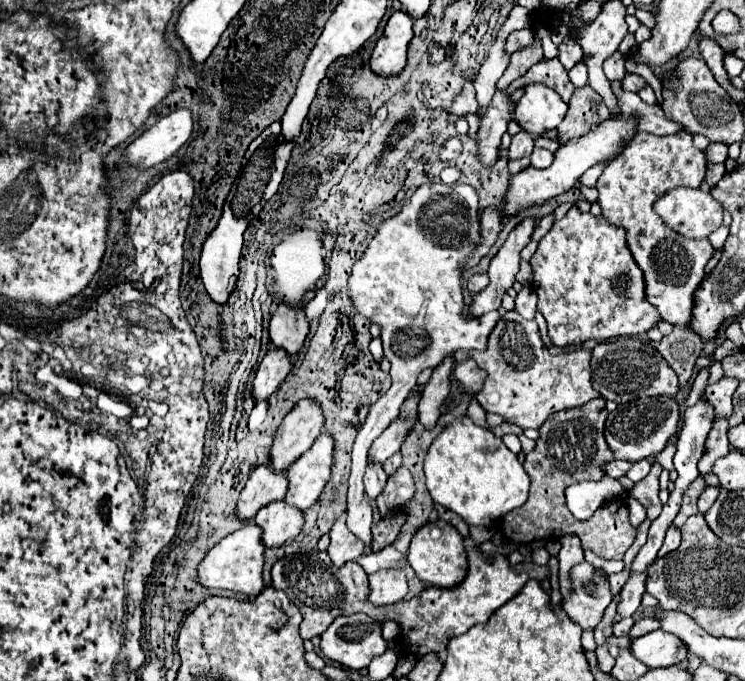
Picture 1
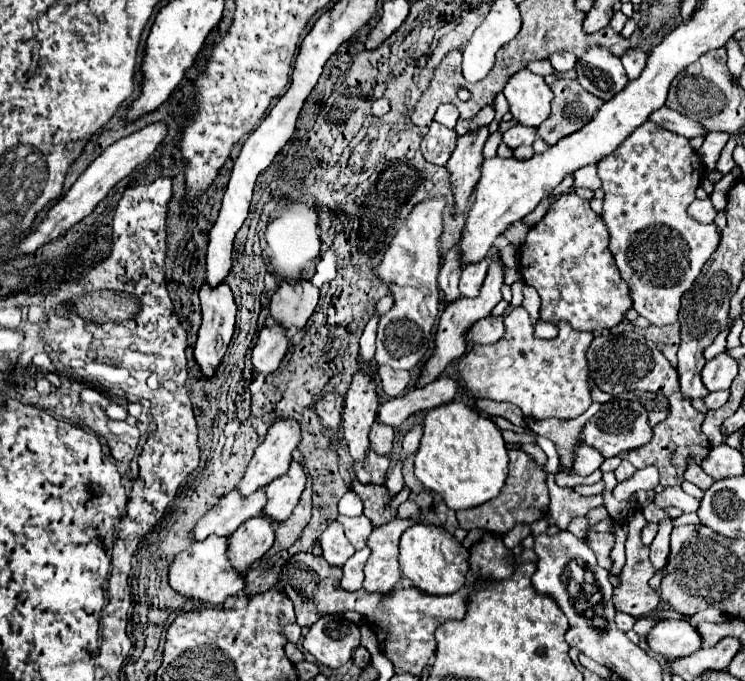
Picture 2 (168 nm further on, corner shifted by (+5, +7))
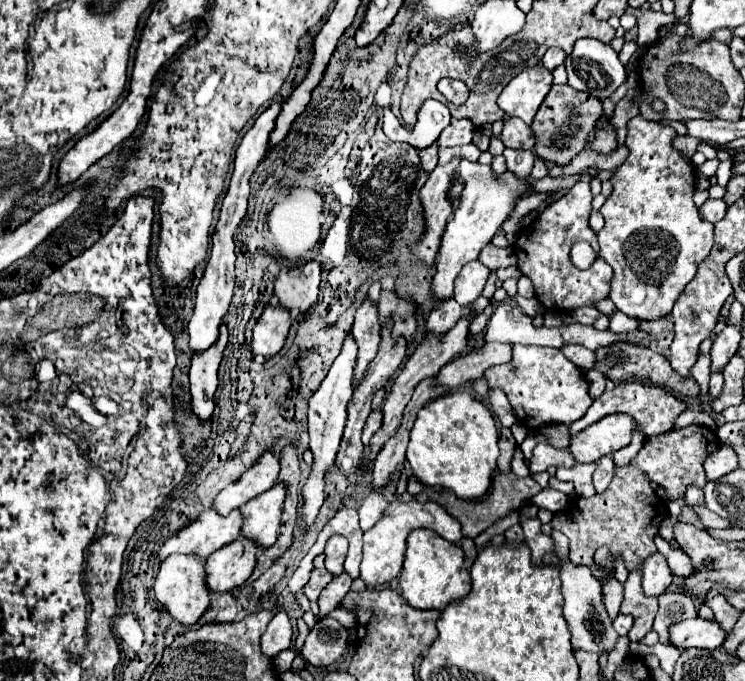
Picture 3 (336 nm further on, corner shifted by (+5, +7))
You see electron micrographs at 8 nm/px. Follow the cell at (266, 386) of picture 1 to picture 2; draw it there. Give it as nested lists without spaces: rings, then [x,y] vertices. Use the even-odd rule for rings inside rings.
[[[267,324],[261,328],[255,346],[253,346],[253,368],[261,374],[271,374],[279,368],[285,352],[289,348],[289,340],[285,328],[279,324]]]

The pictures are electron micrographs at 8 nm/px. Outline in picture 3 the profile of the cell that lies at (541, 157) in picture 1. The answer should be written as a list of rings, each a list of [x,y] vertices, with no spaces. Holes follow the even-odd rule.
[[[505,148],[503,156],[507,160],[507,168],[511,172],[515,172],[519,178],[529,178],[531,168],[533,168],[533,160],[535,154],[531,150],[513,150],[513,148]]]

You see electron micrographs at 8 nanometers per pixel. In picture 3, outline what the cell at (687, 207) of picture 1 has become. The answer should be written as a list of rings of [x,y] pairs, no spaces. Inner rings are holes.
[[[707,200],[701,208],[699,208],[699,212],[701,212],[701,218],[703,220],[707,220],[707,222],[717,222],[717,220],[721,220],[723,216],[725,216],[725,212],[727,212],[727,204],[723,202],[723,200]]]

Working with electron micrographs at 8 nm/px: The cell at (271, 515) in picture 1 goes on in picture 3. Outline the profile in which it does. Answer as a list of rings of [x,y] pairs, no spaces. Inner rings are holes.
[[[237,538],[229,546],[215,550],[207,558],[207,586],[213,592],[229,592],[241,586],[253,572],[259,554],[257,542],[247,542],[247,538]]]

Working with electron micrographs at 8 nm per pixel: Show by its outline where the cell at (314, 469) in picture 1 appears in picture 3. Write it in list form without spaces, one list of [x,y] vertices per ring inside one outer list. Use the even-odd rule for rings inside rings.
[[[279,482],[271,490],[265,490],[257,498],[241,506],[245,516],[241,536],[255,540],[261,548],[271,546],[277,540],[277,534],[281,530],[285,496],[287,496],[287,486],[285,482]]]

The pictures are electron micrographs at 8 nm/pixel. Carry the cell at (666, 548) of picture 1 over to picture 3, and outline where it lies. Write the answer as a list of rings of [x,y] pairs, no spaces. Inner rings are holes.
[[[661,552],[651,554],[643,562],[643,590],[647,596],[663,594],[673,580],[673,574],[667,566],[667,560]]]

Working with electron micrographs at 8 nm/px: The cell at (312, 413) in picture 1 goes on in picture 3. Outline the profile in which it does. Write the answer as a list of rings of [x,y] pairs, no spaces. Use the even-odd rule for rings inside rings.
[[[265,450],[239,480],[231,482],[227,488],[219,492],[219,496],[213,502],[213,508],[223,516],[229,514],[233,508],[241,508],[249,498],[255,498],[257,494],[277,484],[279,470],[281,464],[277,454],[273,450]]]

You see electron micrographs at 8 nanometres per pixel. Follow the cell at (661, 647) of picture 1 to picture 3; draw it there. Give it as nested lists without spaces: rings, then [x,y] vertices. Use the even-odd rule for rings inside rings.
[[[693,618],[685,622],[677,622],[677,626],[669,628],[669,642],[675,648],[719,648],[725,640],[725,632],[717,622],[709,622],[703,618]]]

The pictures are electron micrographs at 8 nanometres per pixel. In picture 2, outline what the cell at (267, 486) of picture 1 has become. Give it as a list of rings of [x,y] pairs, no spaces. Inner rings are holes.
[[[263,488],[253,492],[249,498],[241,498],[237,490],[223,496],[191,530],[193,540],[205,540],[211,534],[229,536],[233,534],[243,522],[261,514],[261,506],[265,504]]]

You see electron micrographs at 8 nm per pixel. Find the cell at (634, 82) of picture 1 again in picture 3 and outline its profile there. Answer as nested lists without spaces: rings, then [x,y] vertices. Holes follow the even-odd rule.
[[[581,38],[575,42],[573,52],[565,60],[565,68],[569,74],[571,88],[581,90],[581,92],[589,92],[599,100],[609,98],[627,80],[627,70],[619,62],[617,52],[609,44],[603,44],[599,40],[591,40],[591,38]]]

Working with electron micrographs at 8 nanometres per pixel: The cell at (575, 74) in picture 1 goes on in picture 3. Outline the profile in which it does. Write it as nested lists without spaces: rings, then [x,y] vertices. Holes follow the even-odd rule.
[[[549,48],[547,52],[545,52],[545,56],[543,56],[543,66],[547,68],[547,70],[555,70],[557,66],[561,66],[563,62],[565,62],[565,58],[567,58],[567,54],[561,50],[561,48]]]

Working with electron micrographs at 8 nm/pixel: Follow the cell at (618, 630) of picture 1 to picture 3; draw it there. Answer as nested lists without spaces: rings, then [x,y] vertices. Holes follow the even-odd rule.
[[[619,614],[615,620],[613,620],[613,626],[615,630],[621,634],[621,636],[627,636],[627,632],[633,628],[633,618],[625,616],[625,614]]]

